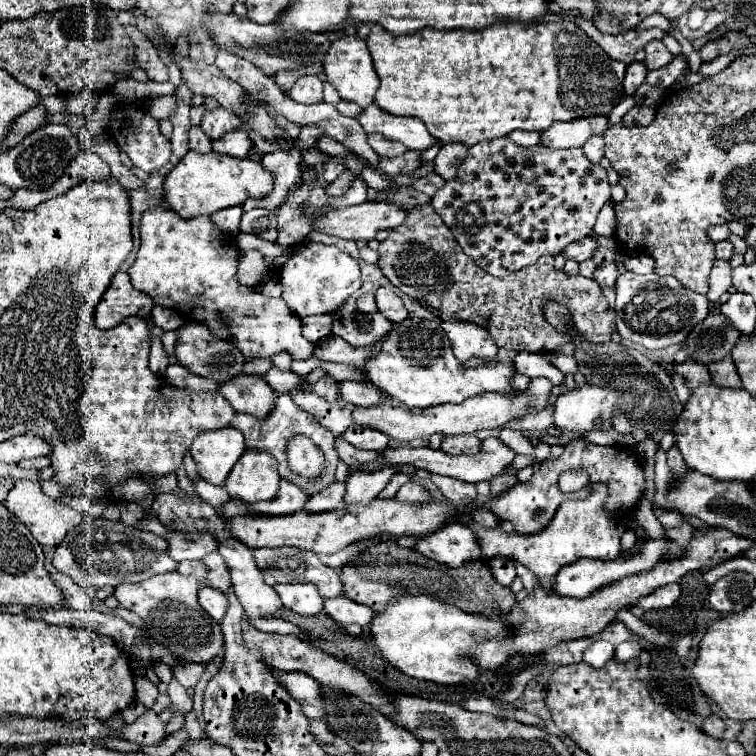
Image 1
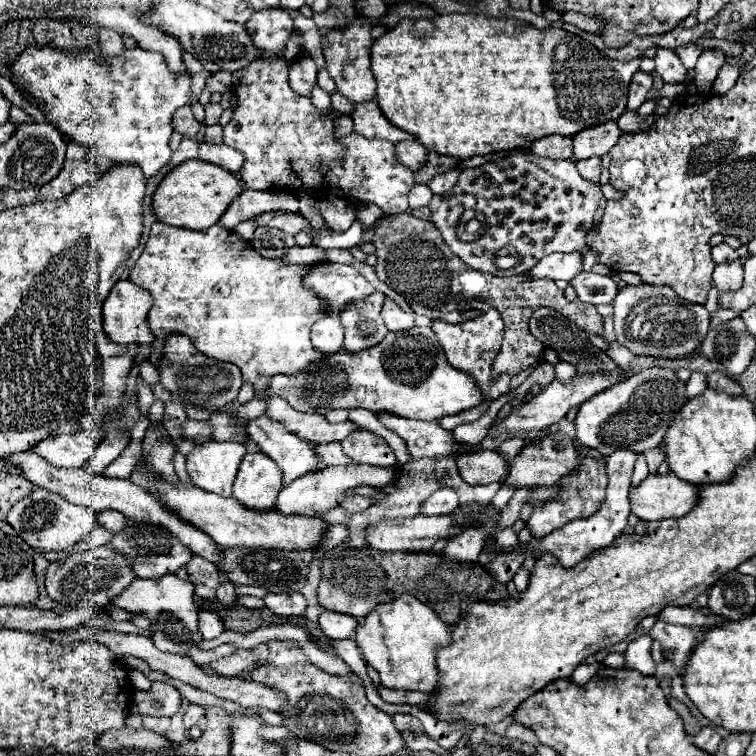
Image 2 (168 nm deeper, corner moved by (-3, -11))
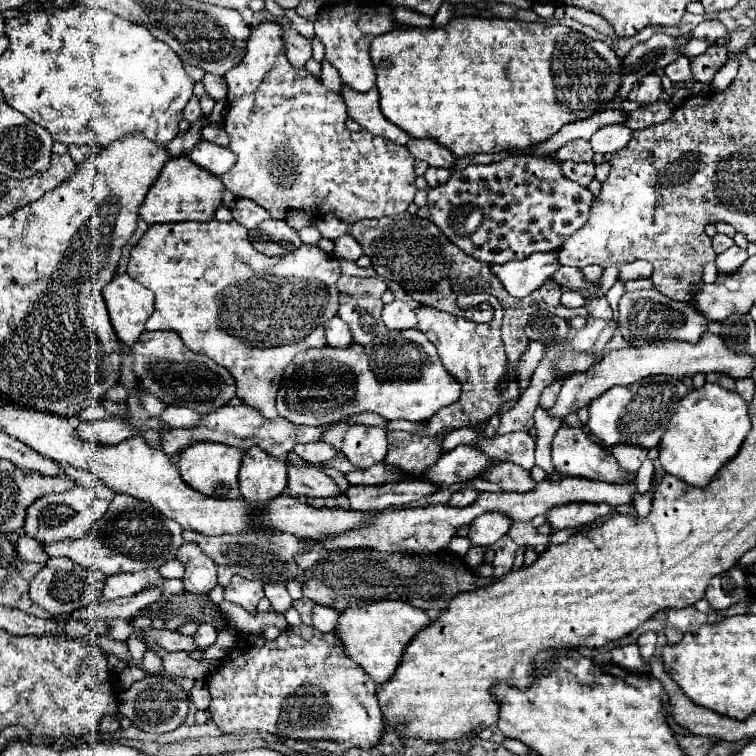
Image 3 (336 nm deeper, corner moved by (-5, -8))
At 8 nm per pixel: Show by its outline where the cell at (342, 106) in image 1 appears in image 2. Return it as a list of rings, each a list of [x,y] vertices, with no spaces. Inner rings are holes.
[[[335,92],[333,96],[331,96],[331,100],[333,100],[333,108],[335,108],[335,112],[339,112],[339,114],[351,114],[353,112],[353,104],[345,98],[345,96],[341,96],[339,92]]]

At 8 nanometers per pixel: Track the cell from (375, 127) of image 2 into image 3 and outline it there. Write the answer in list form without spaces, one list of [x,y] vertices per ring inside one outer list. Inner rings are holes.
[[[343,85],[341,95],[345,99],[347,105],[347,113],[353,121],[357,121],[363,129],[367,129],[373,135],[381,135],[387,137],[393,143],[399,145],[407,145],[409,135],[403,129],[397,129],[397,125],[393,125],[391,121],[385,119],[385,115],[379,109],[379,93],[377,89],[359,93],[355,89],[349,89]]]

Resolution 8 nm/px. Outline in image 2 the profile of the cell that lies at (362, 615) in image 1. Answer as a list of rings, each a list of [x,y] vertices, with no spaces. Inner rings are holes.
[[[323,610],[319,616],[319,626],[329,638],[343,640],[343,638],[355,638],[355,630],[357,630],[359,622],[347,614]]]

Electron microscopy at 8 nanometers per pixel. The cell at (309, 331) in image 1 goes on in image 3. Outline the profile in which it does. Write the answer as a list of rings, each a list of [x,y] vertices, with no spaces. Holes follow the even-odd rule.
[[[333,317],[325,323],[325,333],[327,333],[327,341],[331,347],[349,347],[353,343],[349,325],[341,321],[339,317]]]

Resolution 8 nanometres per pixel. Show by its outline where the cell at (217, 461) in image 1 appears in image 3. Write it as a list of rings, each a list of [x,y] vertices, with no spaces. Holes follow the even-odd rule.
[[[197,443],[189,445],[179,453],[177,467],[181,473],[181,479],[193,487],[195,491],[215,497],[215,499],[243,499],[239,493],[239,483],[237,483],[237,473],[241,467],[243,451],[233,449],[229,445],[217,445],[217,443]]]

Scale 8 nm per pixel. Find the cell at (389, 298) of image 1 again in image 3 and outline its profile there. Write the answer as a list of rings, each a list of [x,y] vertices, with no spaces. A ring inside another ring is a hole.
[[[395,299],[393,303],[383,307],[383,323],[391,331],[403,331],[403,329],[415,329],[417,327],[415,311],[401,299]]]

